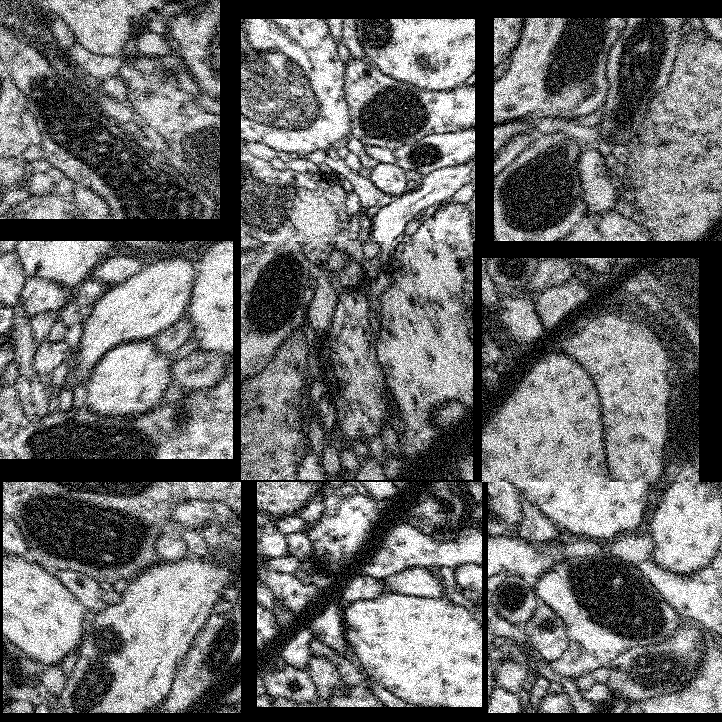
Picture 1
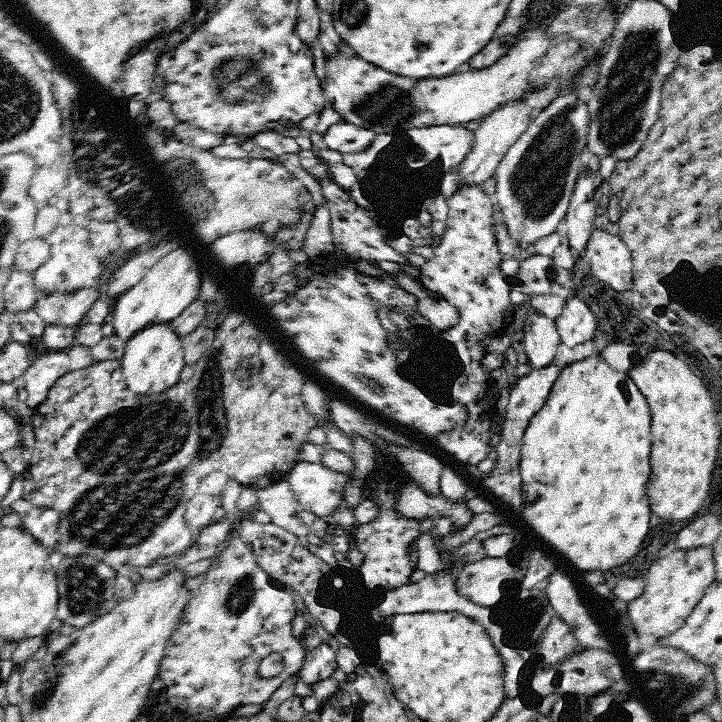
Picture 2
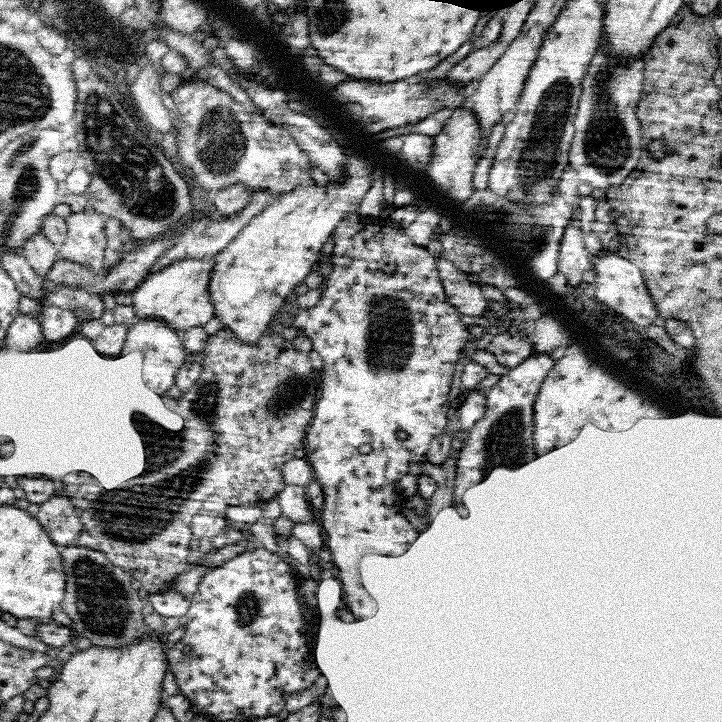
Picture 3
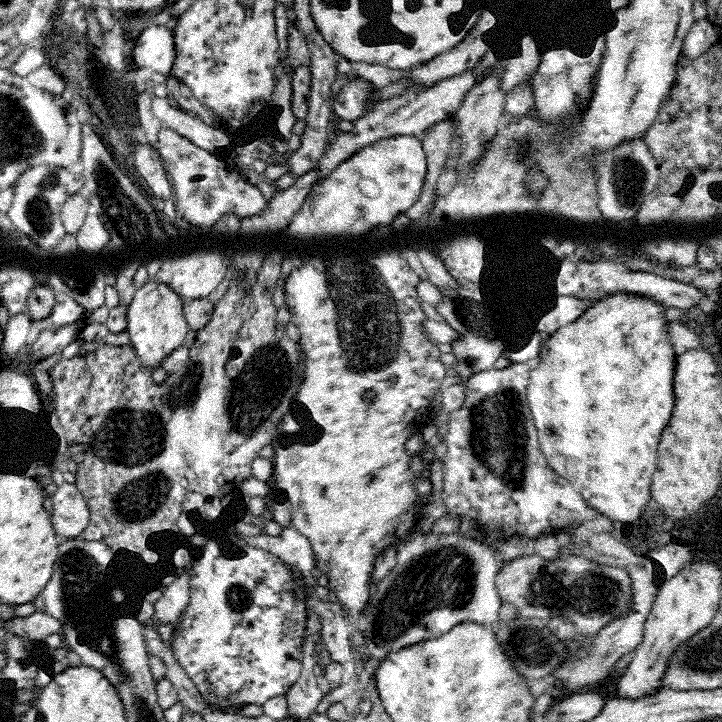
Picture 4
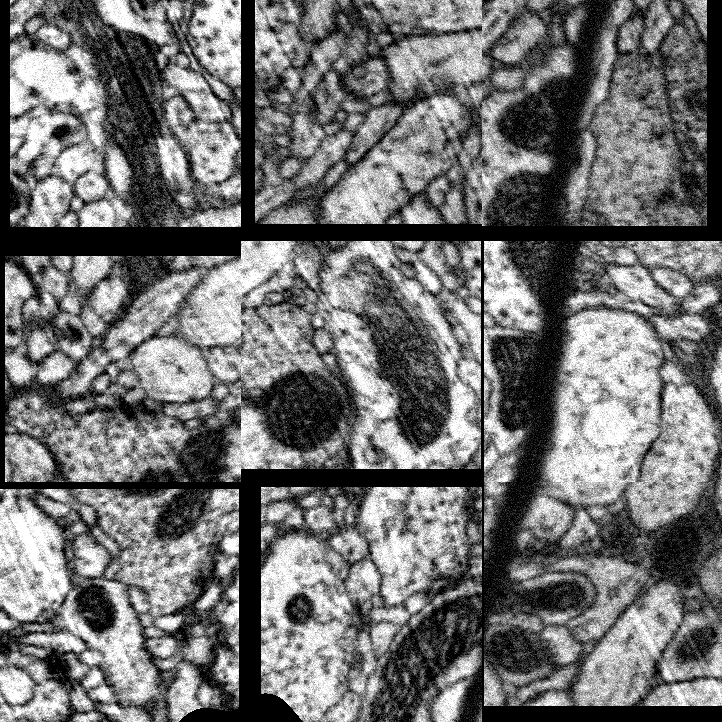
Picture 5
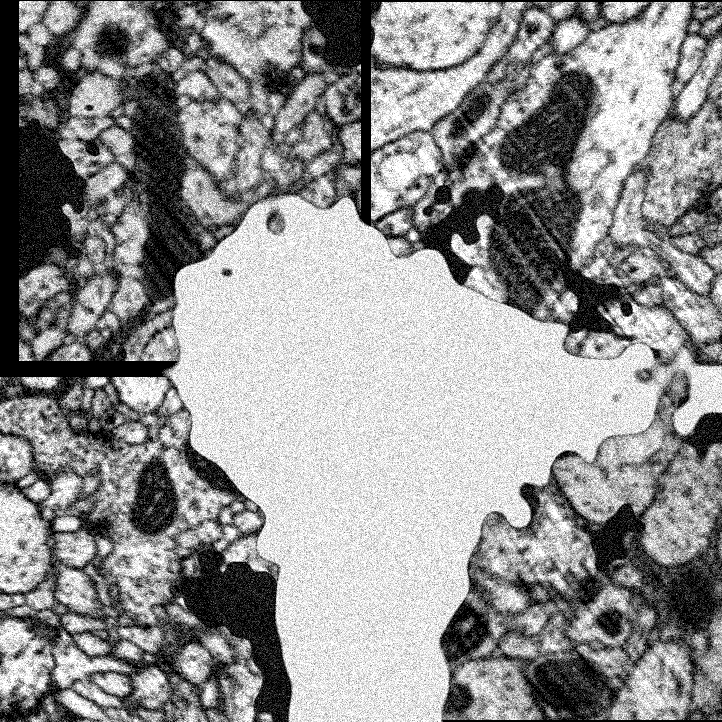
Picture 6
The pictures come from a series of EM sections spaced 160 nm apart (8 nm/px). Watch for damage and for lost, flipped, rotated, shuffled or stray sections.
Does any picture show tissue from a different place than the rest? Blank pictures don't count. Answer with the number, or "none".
none

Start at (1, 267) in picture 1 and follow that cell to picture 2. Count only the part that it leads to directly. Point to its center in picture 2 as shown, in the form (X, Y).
(21, 294)

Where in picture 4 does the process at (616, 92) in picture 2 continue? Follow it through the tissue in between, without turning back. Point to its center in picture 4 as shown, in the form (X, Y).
(628, 175)

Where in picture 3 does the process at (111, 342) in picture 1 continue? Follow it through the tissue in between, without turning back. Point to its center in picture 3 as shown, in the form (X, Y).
(180, 294)

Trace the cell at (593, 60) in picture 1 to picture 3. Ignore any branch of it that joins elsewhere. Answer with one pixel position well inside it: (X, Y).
(387, 106)

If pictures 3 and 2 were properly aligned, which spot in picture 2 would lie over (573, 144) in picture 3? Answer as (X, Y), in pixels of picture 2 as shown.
(590, 143)

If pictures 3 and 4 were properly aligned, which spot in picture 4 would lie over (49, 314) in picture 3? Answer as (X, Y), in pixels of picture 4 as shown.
(59, 298)

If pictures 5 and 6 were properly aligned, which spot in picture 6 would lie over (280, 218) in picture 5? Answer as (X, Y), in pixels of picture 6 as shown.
(276, 224)

